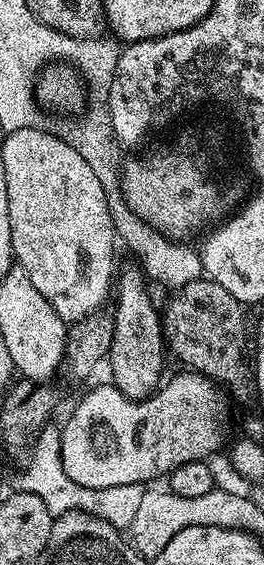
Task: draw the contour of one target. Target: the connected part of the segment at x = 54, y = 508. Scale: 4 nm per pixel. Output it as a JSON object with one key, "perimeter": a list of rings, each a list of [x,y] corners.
{"perimeter":[[[55,425],[44,427],[37,434],[28,450],[27,456],[29,457],[19,477],[18,486],[22,490],[41,497],[41,501],[45,501],[52,516],[58,517],[66,511],[88,511],[90,515],[96,515],[98,519],[103,519],[109,525],[120,529],[130,528],[133,516],[137,513],[138,506],[141,505],[141,497],[145,490],[144,484],[117,485],[104,491],[77,485],[77,481],[73,481],[65,473],[64,462],[61,461],[61,435],[62,430]]]}

